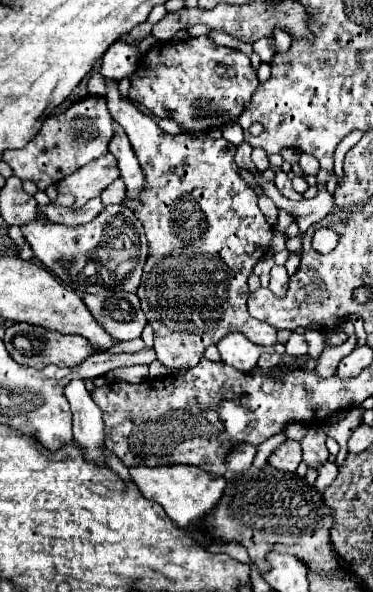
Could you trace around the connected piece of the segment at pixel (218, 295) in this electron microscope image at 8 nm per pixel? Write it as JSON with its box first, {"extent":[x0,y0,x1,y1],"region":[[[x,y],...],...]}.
{"extent":[105,81,275,373],"region":[[[107,81],[105,99],[109,113],[125,129],[145,175],[141,203],[123,203],[135,211],[149,241],[149,257],[137,295],[141,299],[143,313],[155,331],[153,349],[157,353],[157,361],[161,361],[169,373],[183,373],[199,363],[207,345],[215,345],[223,335],[229,333],[243,333],[255,345],[275,345],[275,329],[269,323],[253,319],[247,311],[247,277],[253,273],[255,263],[269,251],[275,231],[257,207],[257,195],[253,187],[249,187],[249,183],[239,175],[239,167],[233,161],[235,145],[223,137],[193,139],[189,135],[165,133],[151,115],[141,113],[129,99],[121,97],[115,81]]]}

